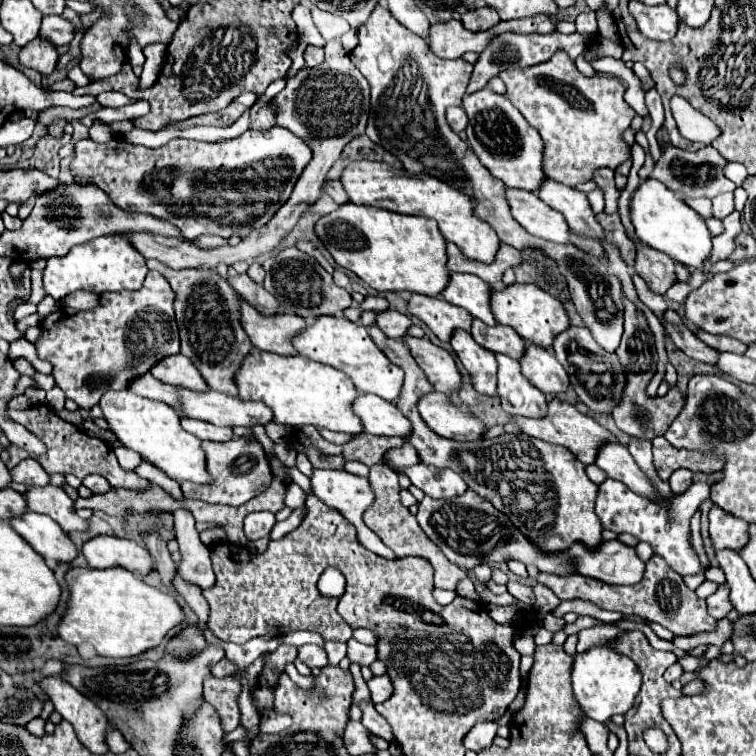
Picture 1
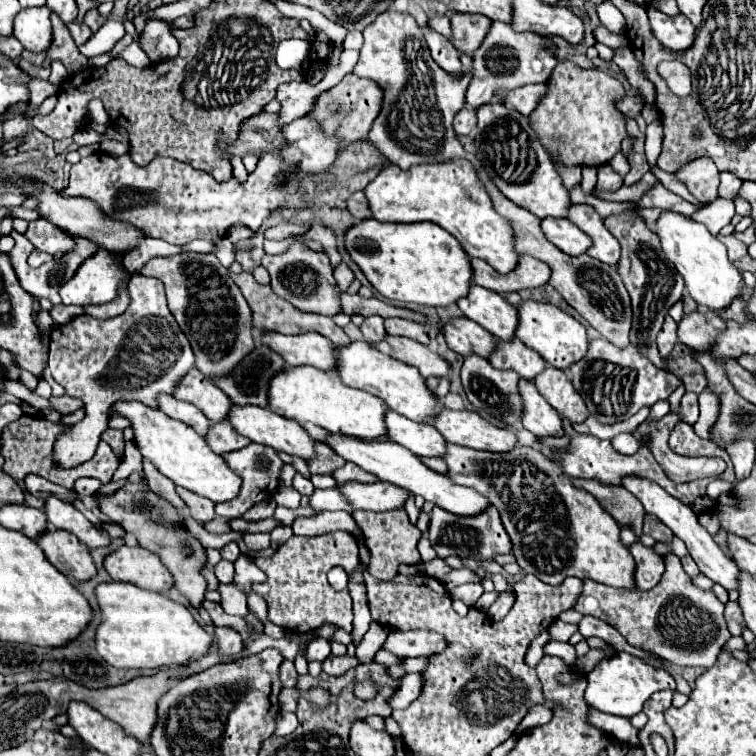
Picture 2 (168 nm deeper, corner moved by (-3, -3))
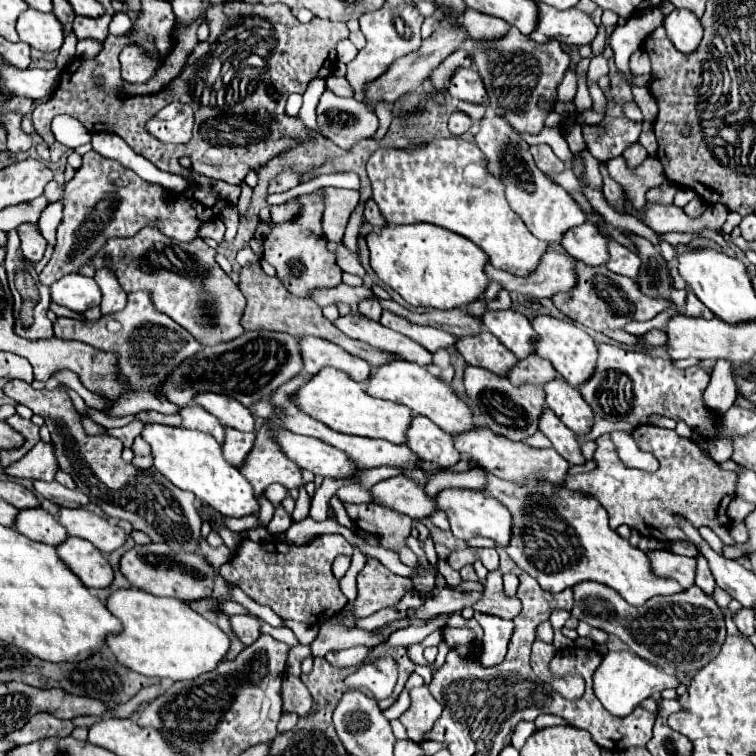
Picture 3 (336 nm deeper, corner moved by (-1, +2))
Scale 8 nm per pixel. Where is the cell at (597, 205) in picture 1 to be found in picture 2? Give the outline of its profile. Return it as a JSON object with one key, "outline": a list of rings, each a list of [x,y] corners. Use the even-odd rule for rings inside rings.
{"outline":[[[609,164],[601,166],[597,170],[597,176],[599,176],[597,186],[595,186],[597,192],[613,192],[613,190],[617,190],[617,188],[623,186],[623,178],[619,174],[613,174],[613,170],[611,170]]]}

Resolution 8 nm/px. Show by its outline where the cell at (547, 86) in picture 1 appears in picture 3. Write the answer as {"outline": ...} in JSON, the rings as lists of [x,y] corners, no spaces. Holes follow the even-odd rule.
{"outline":[[[593,57],[591,59],[589,68],[588,68],[588,81],[593,83],[597,82],[599,77],[607,75],[609,73],[609,63],[605,57]]]}

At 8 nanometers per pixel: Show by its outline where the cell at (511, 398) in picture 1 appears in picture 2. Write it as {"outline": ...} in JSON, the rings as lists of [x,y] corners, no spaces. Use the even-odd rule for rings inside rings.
{"outline":[[[519,380],[519,396],[523,402],[523,428],[533,432],[535,436],[563,436],[561,416],[557,414],[557,410],[553,410],[549,402],[543,400],[543,396],[537,392],[531,380]]]}

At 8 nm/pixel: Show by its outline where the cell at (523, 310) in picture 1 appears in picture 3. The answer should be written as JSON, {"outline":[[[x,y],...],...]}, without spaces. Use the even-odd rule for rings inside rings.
{"outline":[[[539,315],[531,321],[533,329],[537,331],[539,335],[539,341],[537,341],[537,355],[541,359],[547,359],[553,363],[553,367],[557,369],[557,373],[569,383],[573,385],[575,389],[581,387],[583,383],[589,381],[589,377],[593,377],[595,373],[595,367],[597,367],[597,345],[595,341],[591,339],[591,335],[579,327],[579,325],[573,325],[573,323],[565,323],[565,321],[559,321],[559,319],[553,319],[553,317],[547,317],[547,315]]]}

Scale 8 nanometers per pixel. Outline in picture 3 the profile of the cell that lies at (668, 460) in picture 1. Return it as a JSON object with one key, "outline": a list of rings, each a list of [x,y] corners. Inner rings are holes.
{"outline":[[[641,425],[633,433],[633,439],[639,449],[653,453],[659,459],[659,471],[645,473],[639,469],[627,467],[615,449],[615,443],[609,435],[597,439],[595,461],[597,469],[585,475],[569,475],[565,479],[565,487],[569,491],[581,491],[585,495],[595,497],[605,511],[609,513],[611,529],[619,525],[629,525],[639,531],[643,537],[659,537],[659,541],[689,541],[683,529],[677,525],[677,515],[685,517],[695,529],[711,527],[723,545],[735,545],[729,535],[729,515],[725,513],[725,523],[719,519],[721,501],[729,501],[737,491],[737,475],[731,471],[723,471],[717,467],[713,459],[709,459],[693,441],[679,437],[671,429],[661,429],[653,425]]]}

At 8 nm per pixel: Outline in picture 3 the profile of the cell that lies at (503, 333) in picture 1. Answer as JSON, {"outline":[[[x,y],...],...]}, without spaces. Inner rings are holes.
{"outline":[[[535,353],[533,357],[527,357],[527,361],[519,361],[517,369],[509,373],[509,381],[519,387],[525,383],[545,385],[547,381],[553,381],[555,377],[557,377],[557,371],[553,369],[553,365],[549,365],[549,361],[543,361]]]}

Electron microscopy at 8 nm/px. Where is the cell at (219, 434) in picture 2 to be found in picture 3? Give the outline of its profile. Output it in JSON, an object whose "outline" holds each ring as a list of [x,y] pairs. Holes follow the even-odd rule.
{"outline":[[[227,427],[223,455],[231,465],[241,467],[249,455],[249,451],[253,449],[253,443],[255,443],[255,433],[243,433],[243,431]]]}

